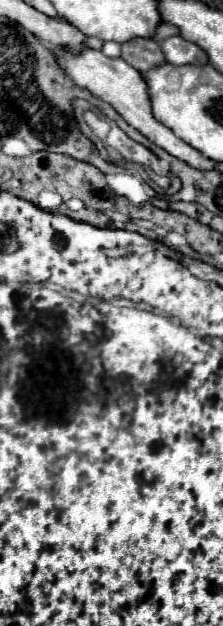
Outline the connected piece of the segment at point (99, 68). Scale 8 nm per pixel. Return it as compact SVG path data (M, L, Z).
M86 49L80 55L74 55L74 53L66 51L66 55L58 55L58 63L60 63L60 67L66 69L68 77L78 87L88 89L98 99L110 103L128 121L128 125L132 125L134 129L138 129L152 143L156 143L158 147L162 147L164 151L168 151L176 159L186 161L190 167L200 169L200 165L204 161L202 153L198 149L190 147L188 143L184 143L182 139L178 139L166 125L162 125L158 119L154 119L154 115L152 115L152 103L150 103L150 93L148 93L148 83L144 81L142 73L136 71L134 67L130 67L124 59L112 59L112 57L106 57L102 51Z

